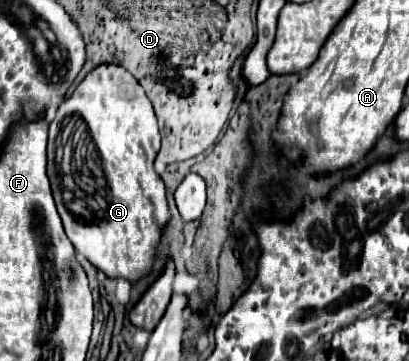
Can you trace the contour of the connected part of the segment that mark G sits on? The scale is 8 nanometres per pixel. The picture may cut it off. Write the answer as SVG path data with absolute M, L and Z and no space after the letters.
M117 64L95 66L77 84L73 94L61 102L49 126L47 174L65 232L75 250L85 254L85 258L109 278L121 276L135 282L145 276L153 264L161 228L169 220L165 184L153 170L153 160L159 148L161 136L153 106L135 76Z

